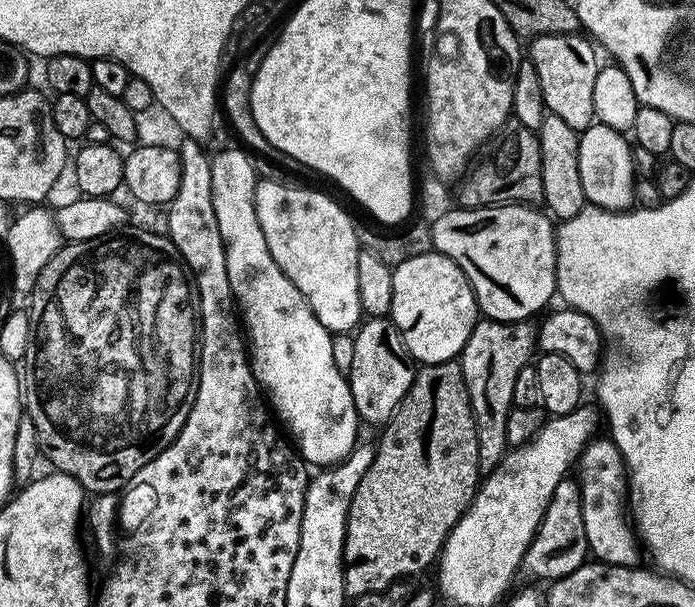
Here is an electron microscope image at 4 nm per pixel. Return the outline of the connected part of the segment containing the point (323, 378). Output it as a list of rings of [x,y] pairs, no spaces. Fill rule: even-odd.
[[[228,148],[225,152],[211,157],[212,201],[214,214],[218,218],[218,230],[222,234],[226,250],[226,270],[230,274],[232,295],[238,305],[247,339],[250,341],[252,373],[256,375],[256,382],[266,393],[271,407],[275,411],[277,408],[281,418],[288,423],[293,436],[291,439],[301,457],[309,465],[336,466],[347,459],[358,443],[356,437],[358,417],[352,391],[341,365],[334,362],[333,333],[324,328],[322,322],[318,322],[318,318],[312,313],[312,309],[305,302],[302,293],[296,289],[294,282],[290,282],[290,278],[286,278],[278,262],[274,262],[270,246],[266,246],[266,234],[262,234],[262,226],[256,213],[258,175],[256,176],[255,166],[248,161],[249,153],[244,152]]]

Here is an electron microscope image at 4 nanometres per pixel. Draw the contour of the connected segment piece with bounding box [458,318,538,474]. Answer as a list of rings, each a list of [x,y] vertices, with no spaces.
[[[477,319],[474,330],[466,342],[458,363],[468,387],[468,397],[472,403],[472,413],[476,419],[478,434],[478,462],[480,471],[489,474],[497,468],[510,445],[506,438],[506,422],[512,411],[514,378],[533,359],[532,351],[538,348],[538,332],[528,322],[502,324],[498,320]]]

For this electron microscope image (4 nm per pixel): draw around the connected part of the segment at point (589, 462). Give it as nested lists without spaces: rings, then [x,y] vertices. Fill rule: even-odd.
[[[611,438],[600,439],[593,439],[578,461],[578,470],[580,468],[582,472],[579,485],[582,522],[586,526],[584,537],[588,539],[589,553],[599,563],[636,566],[641,563],[640,544],[636,541],[638,532],[630,519],[630,508],[624,505],[624,499],[630,496],[630,471],[614,441]]]

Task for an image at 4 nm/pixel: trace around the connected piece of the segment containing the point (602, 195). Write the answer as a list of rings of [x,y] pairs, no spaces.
[[[594,122],[579,133],[578,174],[582,174],[582,190],[585,201],[589,205],[603,208],[605,212],[623,212],[633,207],[636,199],[635,186],[638,179],[638,169],[634,159],[634,148],[627,144],[625,133],[616,132],[610,126]]]

